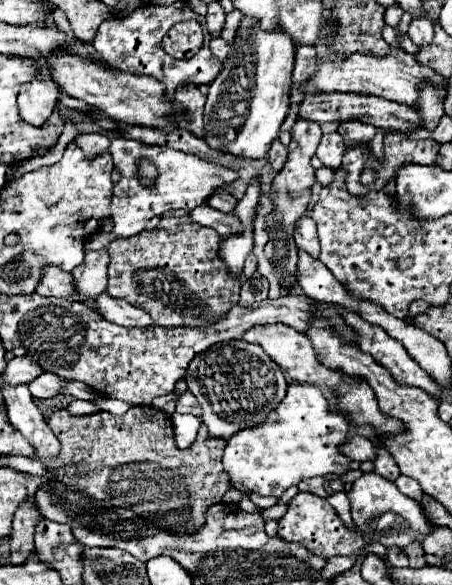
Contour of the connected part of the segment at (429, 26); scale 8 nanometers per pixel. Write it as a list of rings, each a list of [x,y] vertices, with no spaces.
[[[413,17],[407,35],[411,37],[411,41],[419,47],[419,45],[427,45],[431,43],[433,37],[433,23],[425,17]]]

